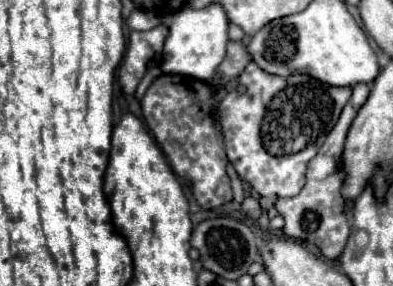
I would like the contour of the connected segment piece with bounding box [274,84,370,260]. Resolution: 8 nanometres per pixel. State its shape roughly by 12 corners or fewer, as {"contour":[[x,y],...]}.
{"contour":[[356,84],[308,164],[298,196],[278,198],[284,234],[330,260],[350,236],[340,156],[370,94]]}

